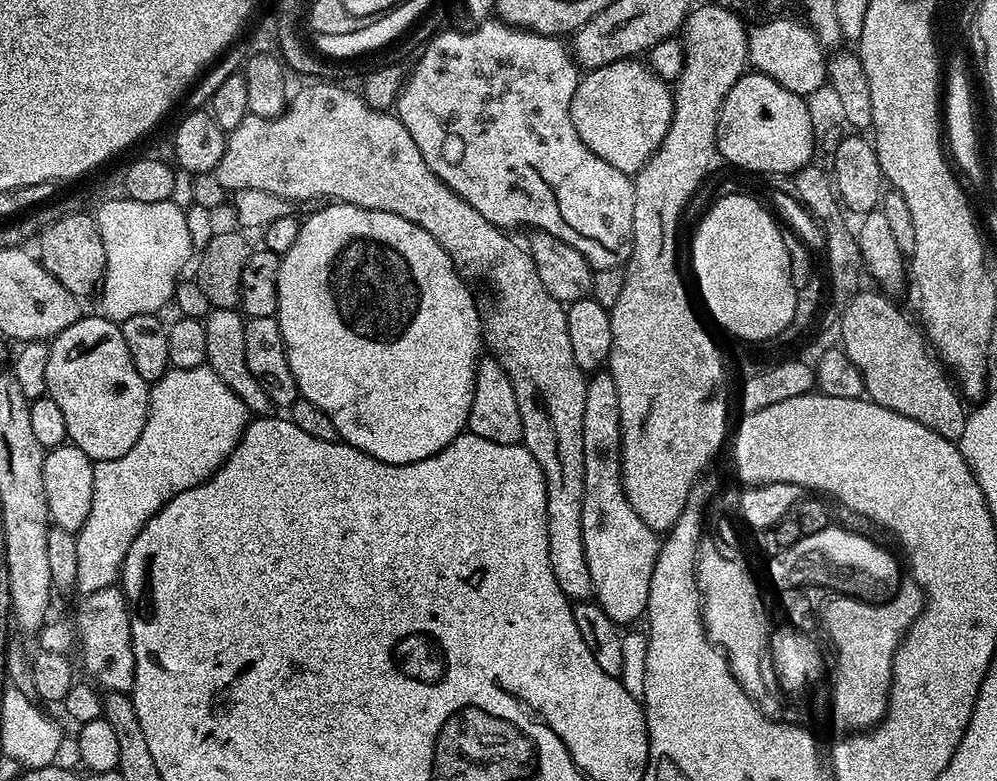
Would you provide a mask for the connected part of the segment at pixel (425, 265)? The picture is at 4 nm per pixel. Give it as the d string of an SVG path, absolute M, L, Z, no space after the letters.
M328 202L325 205L308 221L305 219L301 223L298 238L294 238L294 246L290 246L290 250L284 253L278 270L278 310L275 317L280 322L290 370L296 379L300 396L314 402L314 406L318 406L318 410L322 410L322 414L334 422L337 437L343 443L387 464L422 462L422 458L430 458L454 442L454 438L461 435L468 426L470 406L474 402L476 362L482 355L482 333L476 297L450 262L446 250L442 250L442 246L438 246L438 242L434 242L434 238L430 238L422 226L414 226L406 222L406 218L398 218L398 214L382 210L359 208L343 202Z

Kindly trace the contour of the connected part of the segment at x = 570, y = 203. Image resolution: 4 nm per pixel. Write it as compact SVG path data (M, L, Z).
M499 18L487 20L477 28L446 32L440 30L415 57L416 65L407 73L404 86L400 90L394 105L395 115L399 116L402 126L410 130L410 138L414 138L414 146L426 158L426 166L440 179L458 198L466 201L486 222L501 230L512 230L515 224L529 224L532 230L539 230L549 236L558 238L563 244L574 246L586 257L593 269L620 268L632 252L632 235L634 234L634 180L629 173L610 166L610 162L602 162L598 154L594 154L582 142L578 130L574 130L574 122L570 118L570 102L574 98L574 90L578 90L581 69L578 67L574 52L558 36L547 36L541 32L530 32L526 28L518 28L514 24L506 24Z

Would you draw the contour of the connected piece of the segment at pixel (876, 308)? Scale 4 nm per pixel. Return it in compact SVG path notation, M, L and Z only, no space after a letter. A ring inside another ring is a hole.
M860 290L839 317L840 336L844 339L842 350L863 373L867 399L886 410L894 410L914 422L922 422L922 426L942 434L942 438L953 442L959 441L962 430L966 430L969 409L964 408L965 401L957 385L950 379L945 365L934 355L925 333L921 329L920 332L916 329L915 322L888 297L891 295L880 290L875 291Z

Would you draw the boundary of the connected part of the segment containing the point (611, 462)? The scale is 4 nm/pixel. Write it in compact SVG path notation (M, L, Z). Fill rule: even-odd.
M607 370L587 377L582 406L582 546L590 570L592 596L617 626L632 626L648 610L650 578L660 553L661 537L630 506L620 475L620 415L614 378Z

